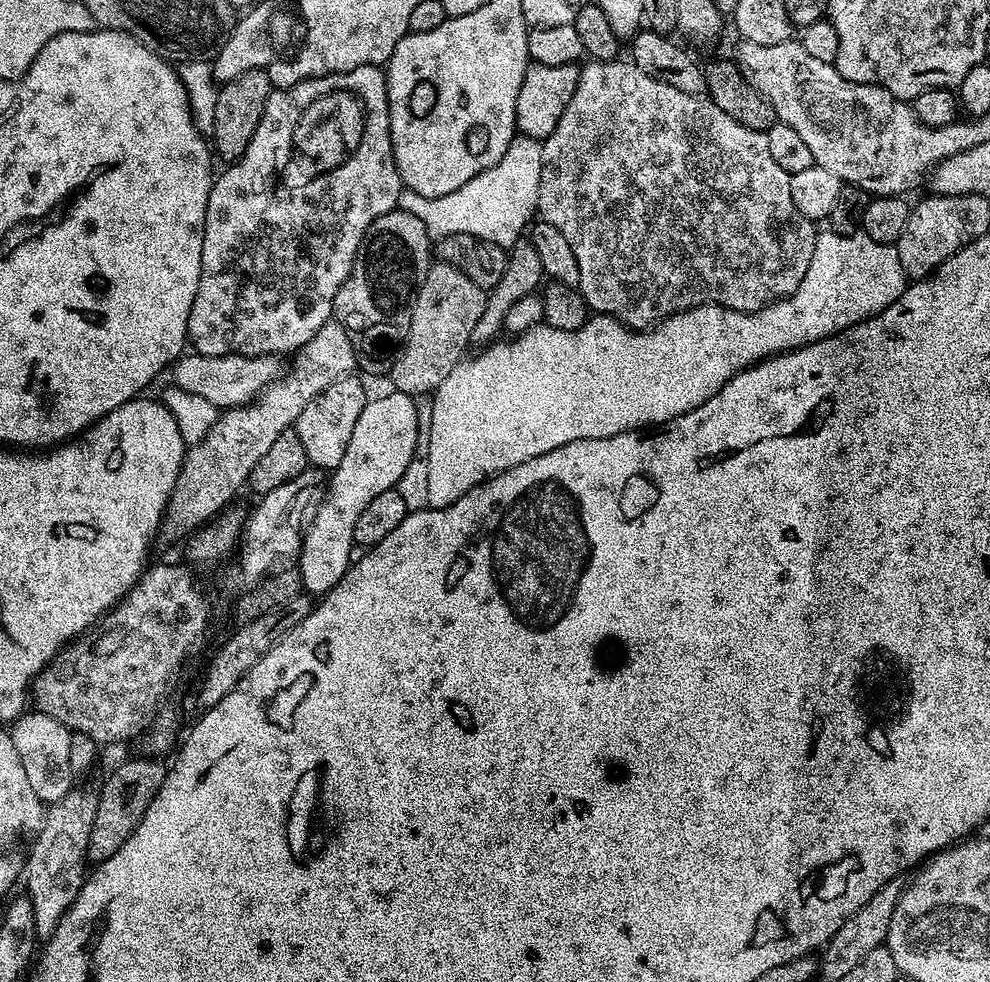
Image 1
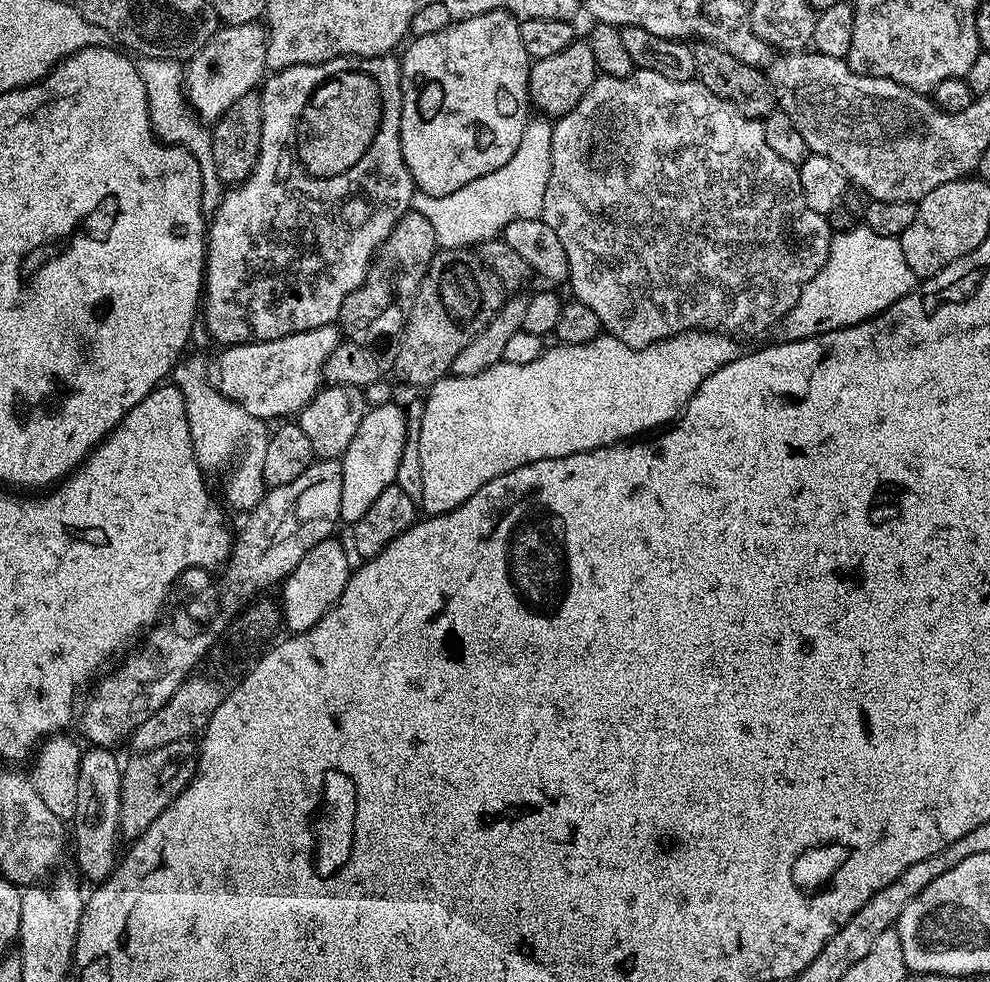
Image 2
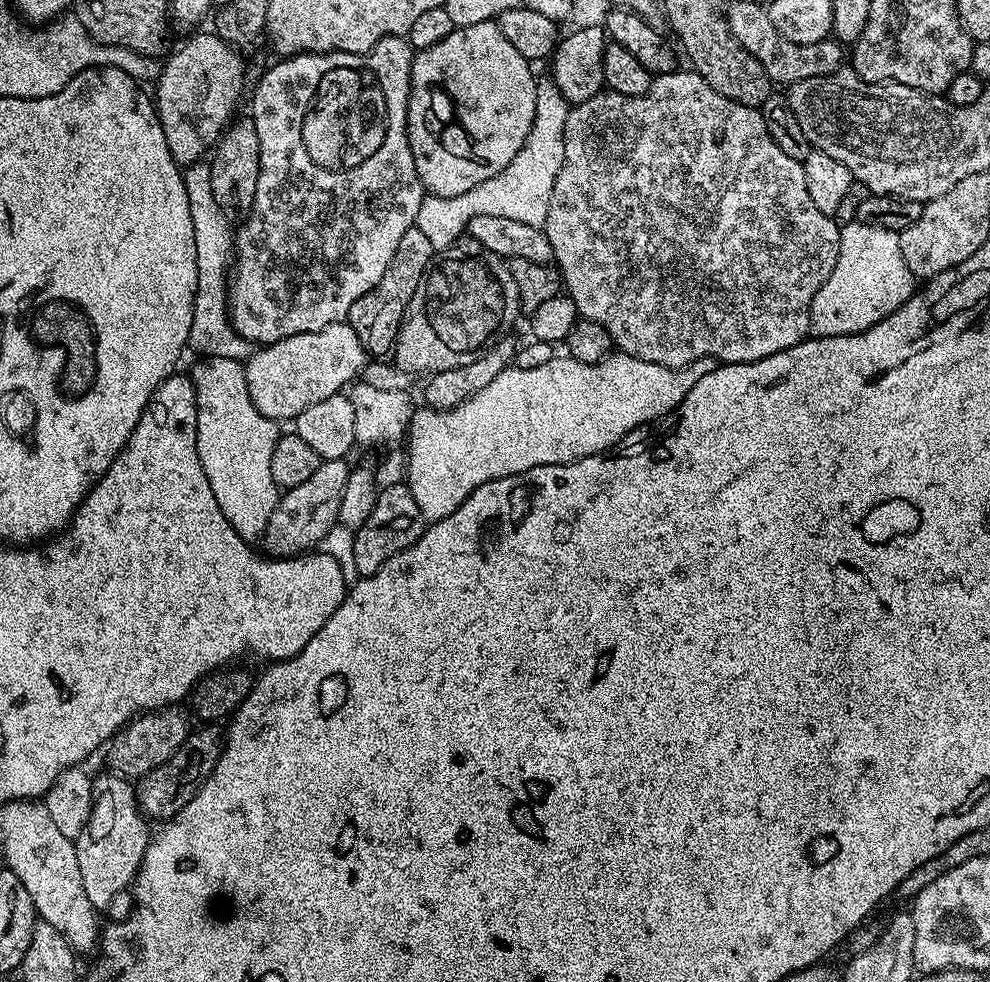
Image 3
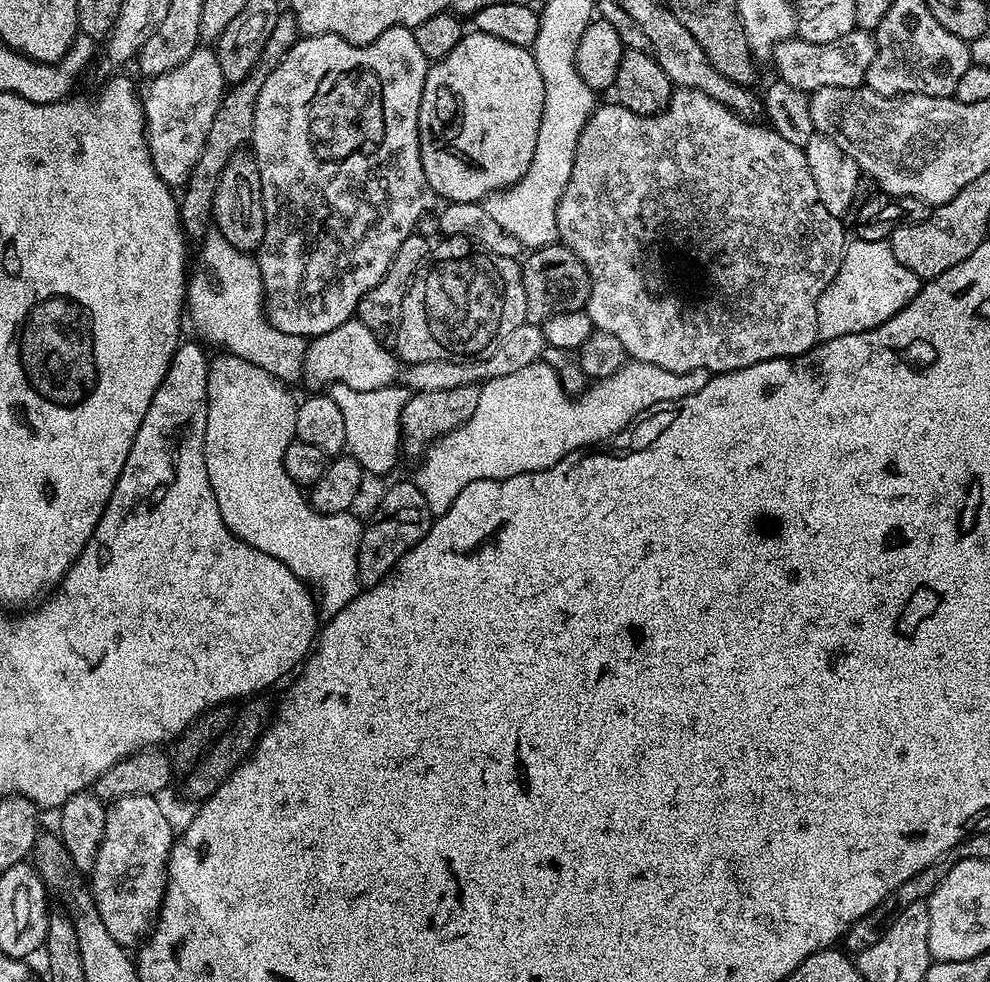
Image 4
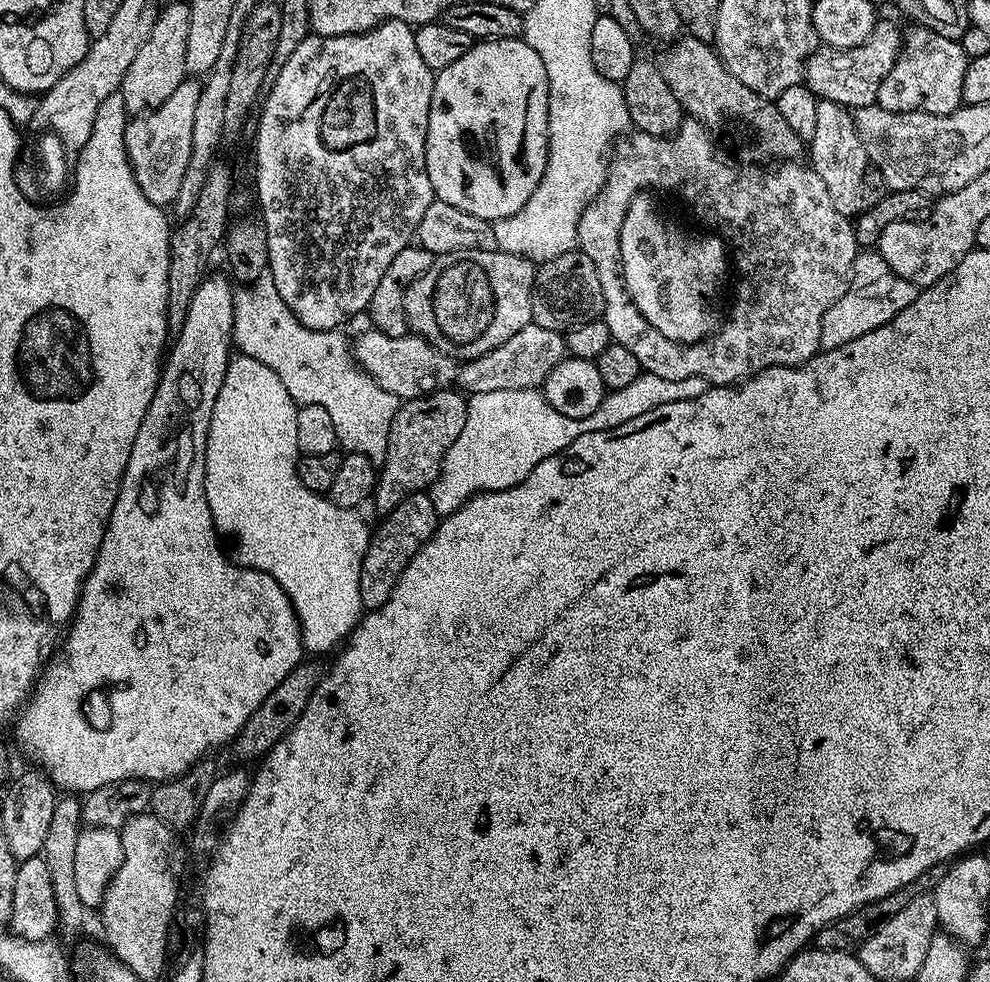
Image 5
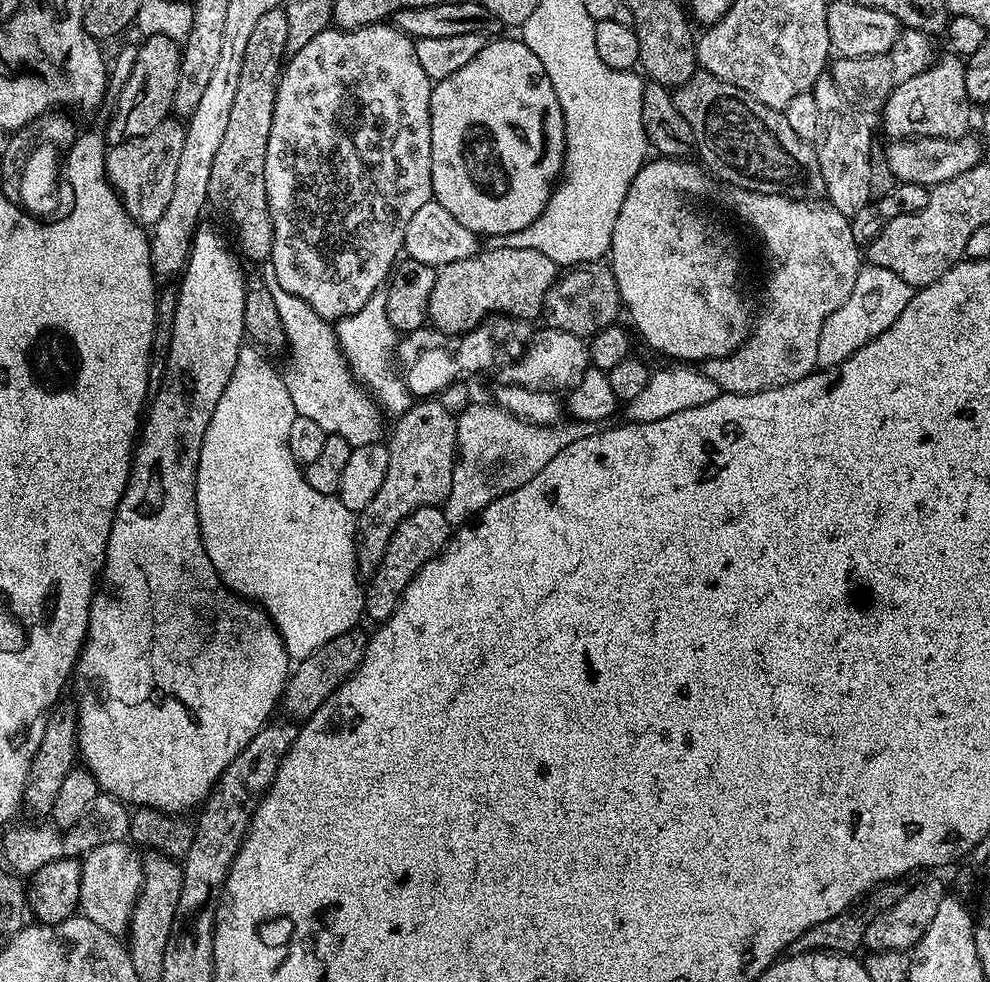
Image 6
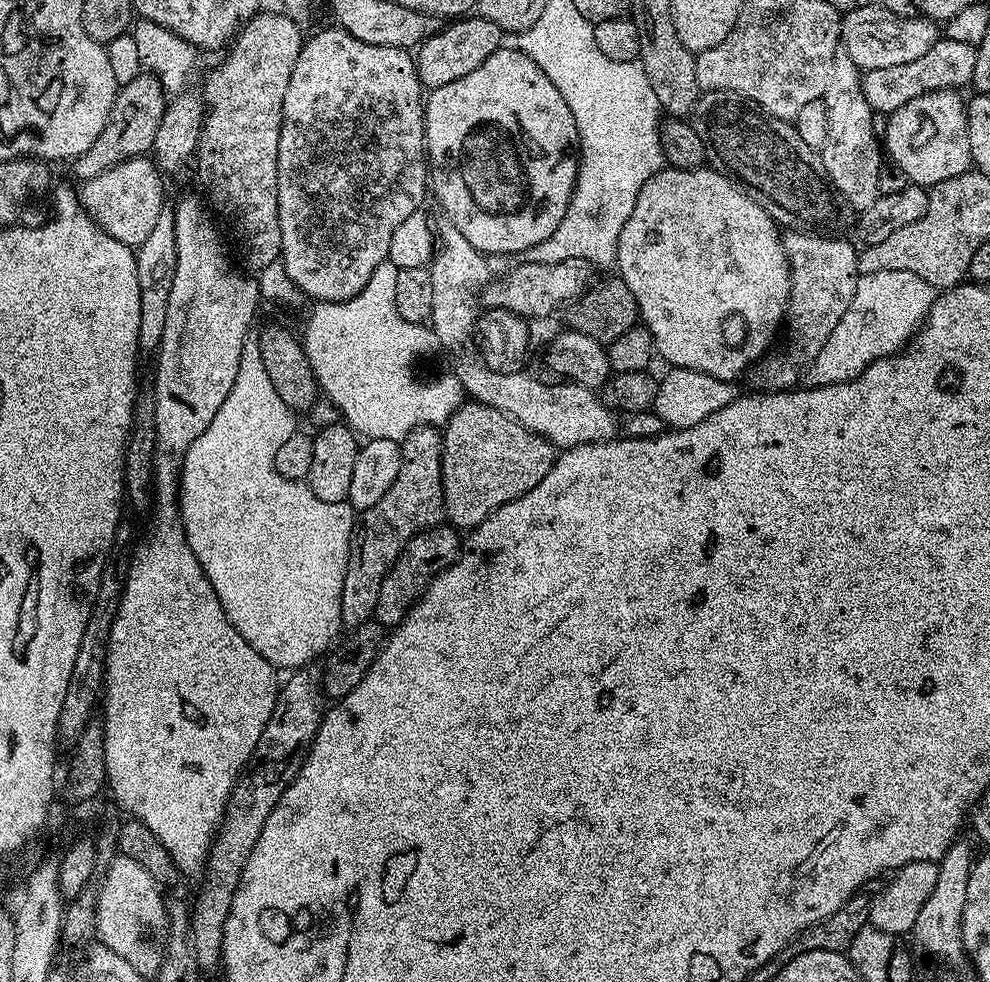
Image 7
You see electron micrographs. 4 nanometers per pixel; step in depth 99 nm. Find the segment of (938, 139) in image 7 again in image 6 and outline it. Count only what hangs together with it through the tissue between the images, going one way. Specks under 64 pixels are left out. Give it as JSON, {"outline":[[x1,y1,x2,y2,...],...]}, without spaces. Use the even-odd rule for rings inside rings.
{"outline":[[947,54,929,64,922,74,914,74,884,103,882,117,884,128,892,138,919,138,941,136,955,140,969,131,974,105,966,94,966,70,964,60,955,54]]}

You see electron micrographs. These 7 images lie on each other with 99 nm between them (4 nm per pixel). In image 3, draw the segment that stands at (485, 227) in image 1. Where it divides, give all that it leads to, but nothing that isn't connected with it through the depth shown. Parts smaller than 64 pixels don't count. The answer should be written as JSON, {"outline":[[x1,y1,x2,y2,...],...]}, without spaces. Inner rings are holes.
{"outline":[[541,75,536,81,532,129,524,140,522,150,518,150,518,154,510,158,510,166,494,174,494,178,478,182,478,186,474,186,474,190,466,190,466,194,458,194,454,198,428,194,425,195,422,206,418,206,418,218,414,227,426,234,433,250,452,247,461,239,462,230,467,229,468,223,482,214,494,214,494,218,514,218,517,222,526,222,526,226,535,228,544,227,546,210,550,210,554,178,558,178,558,170,562,170,564,131,569,111,568,99,560,93,551,75]]}

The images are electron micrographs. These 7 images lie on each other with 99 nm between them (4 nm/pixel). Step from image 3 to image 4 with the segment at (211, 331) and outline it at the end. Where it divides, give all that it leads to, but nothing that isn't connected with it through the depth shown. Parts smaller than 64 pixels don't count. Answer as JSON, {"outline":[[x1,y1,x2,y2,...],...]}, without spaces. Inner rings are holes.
{"outline":[[215,230,209,231,199,244,200,265,193,272,191,269,186,284,186,316,192,319,199,339,205,345,220,348,216,350,254,363,284,384,298,380,304,371,305,337,282,334,269,322,264,283,255,259,242,250,234,250]]}

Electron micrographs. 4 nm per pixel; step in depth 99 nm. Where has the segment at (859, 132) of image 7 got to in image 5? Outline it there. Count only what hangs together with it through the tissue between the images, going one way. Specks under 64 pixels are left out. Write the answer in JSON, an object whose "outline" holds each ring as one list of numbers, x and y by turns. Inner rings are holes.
{"outline":[[817,99,818,119,814,138,810,142,812,160,810,166,822,178,826,190,830,194,830,202,834,202,834,210,838,214,855,218,864,211,862,206,862,174,870,166,868,155,862,146,862,138,858,138,858,130,852,121,852,112,829,100]]}

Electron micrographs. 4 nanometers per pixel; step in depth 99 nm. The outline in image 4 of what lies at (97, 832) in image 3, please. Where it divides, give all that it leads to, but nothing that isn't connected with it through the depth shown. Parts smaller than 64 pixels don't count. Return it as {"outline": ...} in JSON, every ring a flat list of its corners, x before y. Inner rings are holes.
{"outline":[[134,794,107,805,106,830,90,873,90,891,98,914,102,914,102,922,106,930,110,930,114,942,125,946,139,945,151,933,164,901,164,888,168,885,168,855,174,843,174,831,160,802,155,796]]}

